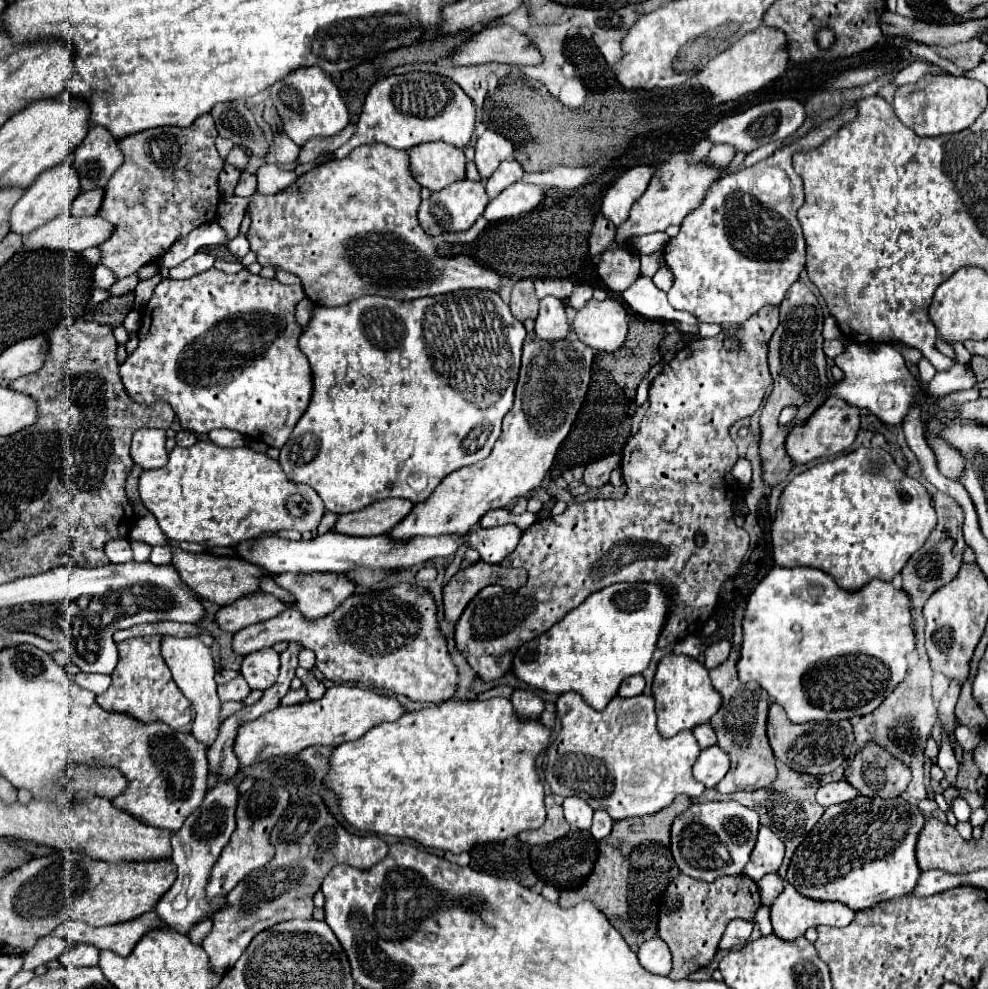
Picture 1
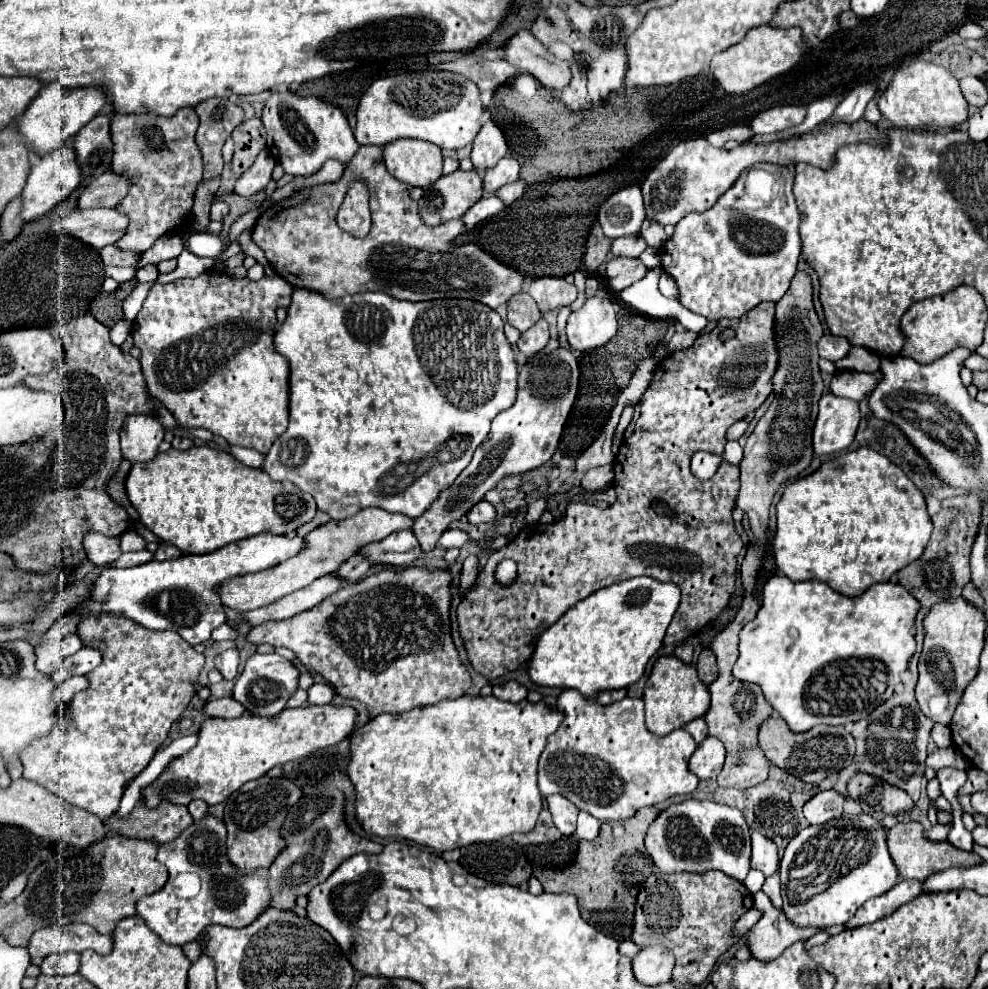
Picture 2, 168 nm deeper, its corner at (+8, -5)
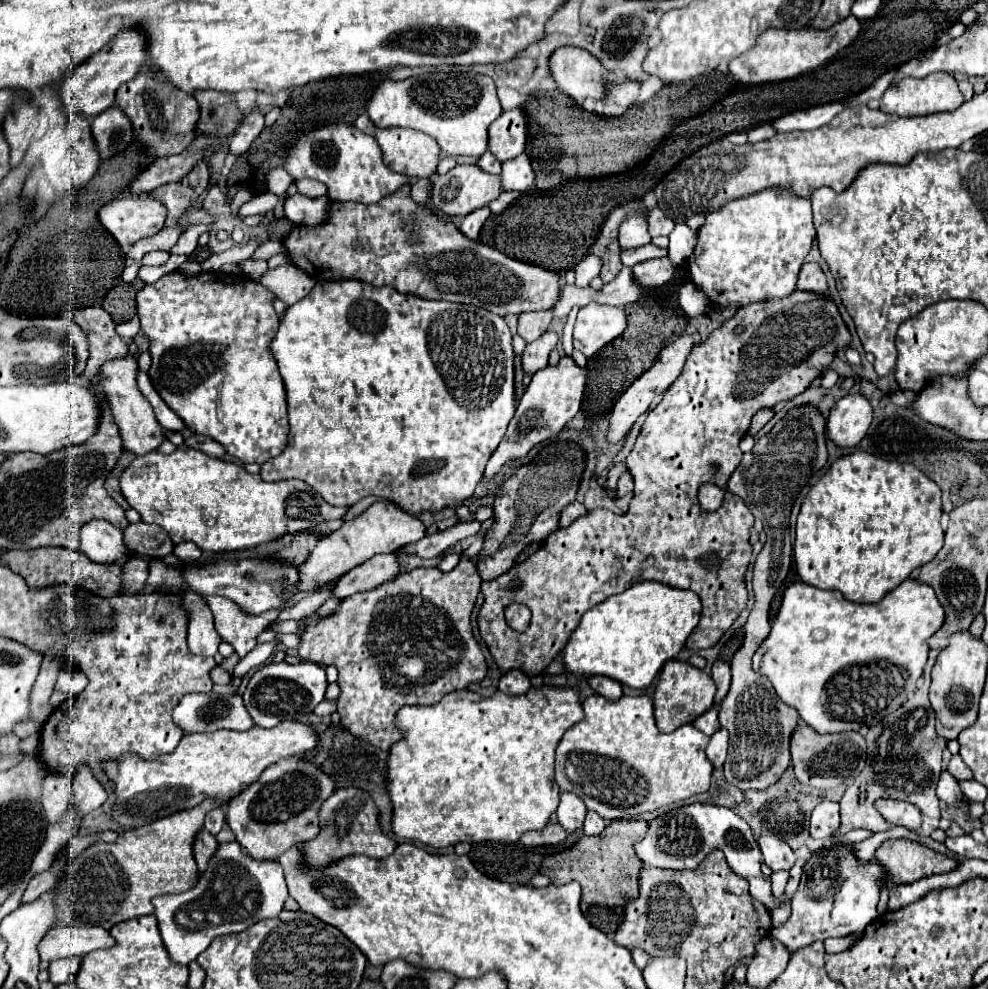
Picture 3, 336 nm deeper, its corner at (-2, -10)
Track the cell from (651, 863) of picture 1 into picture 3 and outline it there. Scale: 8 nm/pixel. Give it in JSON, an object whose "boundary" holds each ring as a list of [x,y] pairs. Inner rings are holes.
{"boundary":[[[615,819],[601,835],[581,837],[573,847],[547,855],[541,863],[541,873],[551,879],[553,885],[565,885],[577,881],[581,885],[581,911],[587,921],[607,935],[613,935],[623,921],[623,905],[637,895],[637,881],[641,871],[641,861],[635,857],[633,845],[641,841],[647,833],[645,821]]]}

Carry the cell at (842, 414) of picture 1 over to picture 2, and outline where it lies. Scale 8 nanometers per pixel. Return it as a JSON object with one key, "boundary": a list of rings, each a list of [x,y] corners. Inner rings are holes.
{"boundary":[[[825,394],[815,422],[815,454],[823,456],[845,450],[855,438],[859,420],[859,404],[855,400]]]}

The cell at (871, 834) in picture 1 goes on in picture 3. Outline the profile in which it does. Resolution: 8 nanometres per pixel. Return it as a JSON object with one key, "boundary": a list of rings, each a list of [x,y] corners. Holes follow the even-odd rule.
{"boundary":[[[837,845],[837,847],[829,847],[829,849],[821,849],[821,851],[813,853],[813,857],[807,861],[807,865],[803,869],[801,883],[791,899],[789,919],[781,927],[773,927],[771,937],[775,941],[779,941],[789,953],[795,953],[801,947],[811,945],[813,941],[825,941],[829,937],[845,937],[845,935],[851,935],[853,931],[863,931],[871,921],[875,921],[875,917],[879,917],[877,903],[879,903],[879,883],[881,881],[891,885],[883,867],[877,865],[875,861],[871,861],[867,865],[859,865],[857,859],[851,855],[849,845]]]}

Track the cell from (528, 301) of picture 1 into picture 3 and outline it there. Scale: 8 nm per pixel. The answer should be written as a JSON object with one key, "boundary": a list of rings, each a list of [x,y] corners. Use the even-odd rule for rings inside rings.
{"boundary":[[[535,311],[535,313],[521,313],[519,315],[519,327],[517,333],[527,341],[535,341],[539,339],[545,331],[547,325],[551,321],[551,311]]]}

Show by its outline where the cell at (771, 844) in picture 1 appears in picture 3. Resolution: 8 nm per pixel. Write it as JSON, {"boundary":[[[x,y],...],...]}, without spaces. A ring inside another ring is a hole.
{"boundary":[[[759,837],[759,849],[763,853],[765,863],[773,869],[791,869],[795,863],[795,853],[791,851],[791,847],[787,847],[783,841],[779,841],[777,837]]]}

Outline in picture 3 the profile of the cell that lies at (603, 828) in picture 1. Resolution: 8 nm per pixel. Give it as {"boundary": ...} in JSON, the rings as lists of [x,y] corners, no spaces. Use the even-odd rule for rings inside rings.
{"boundary":[[[589,811],[587,817],[585,817],[585,827],[583,827],[585,835],[599,835],[603,829],[605,829],[603,817],[597,815],[595,811]]]}

